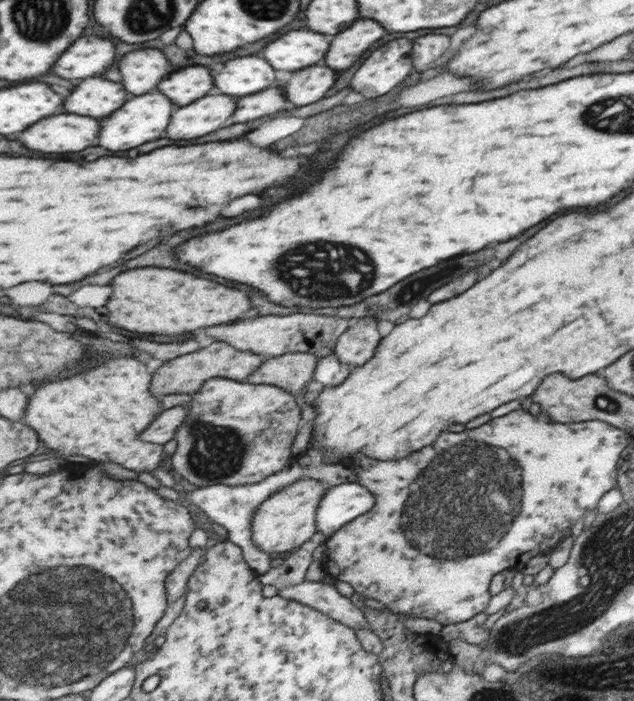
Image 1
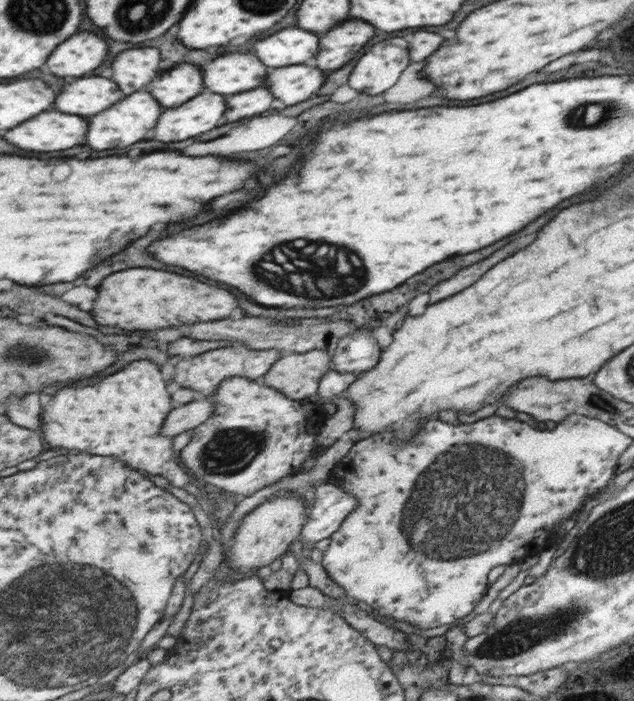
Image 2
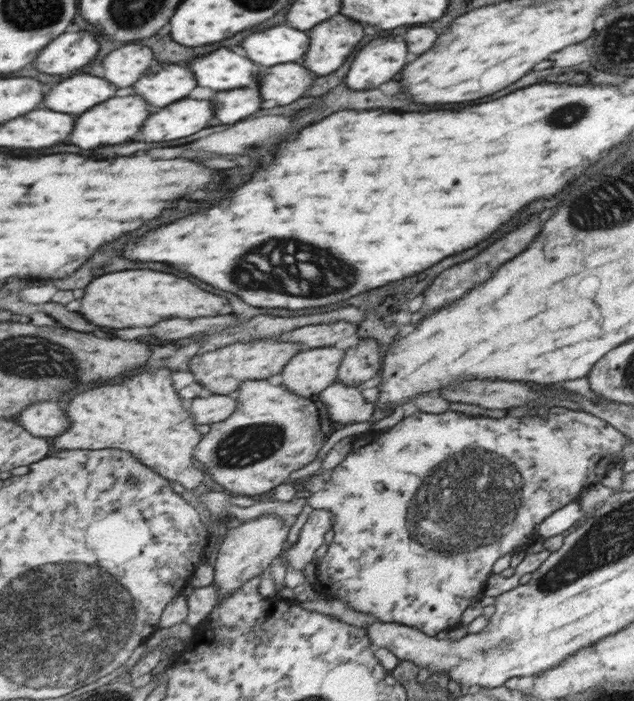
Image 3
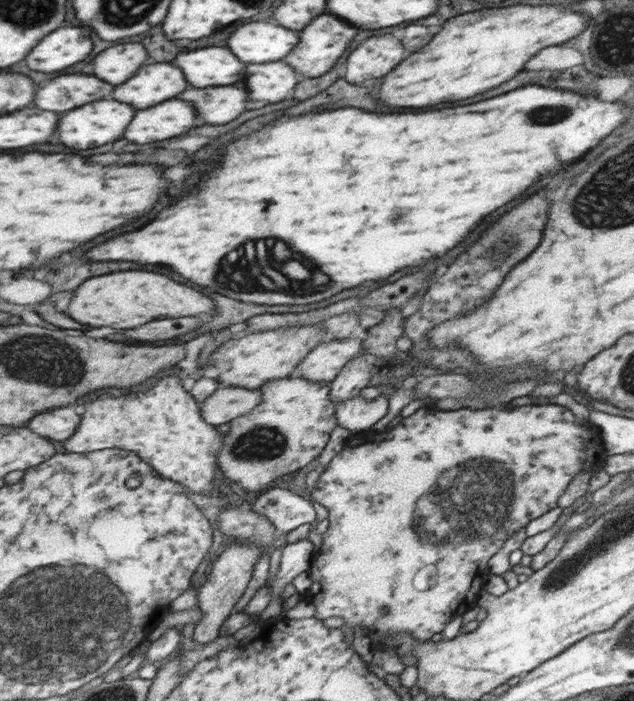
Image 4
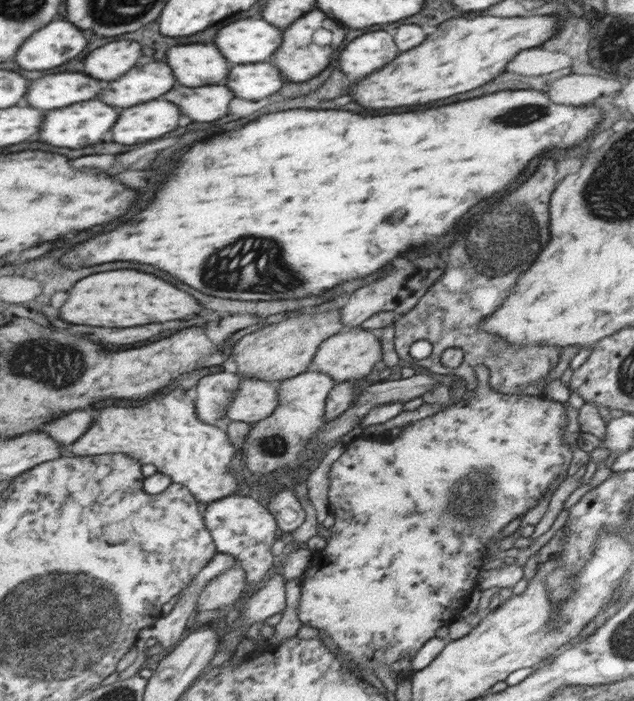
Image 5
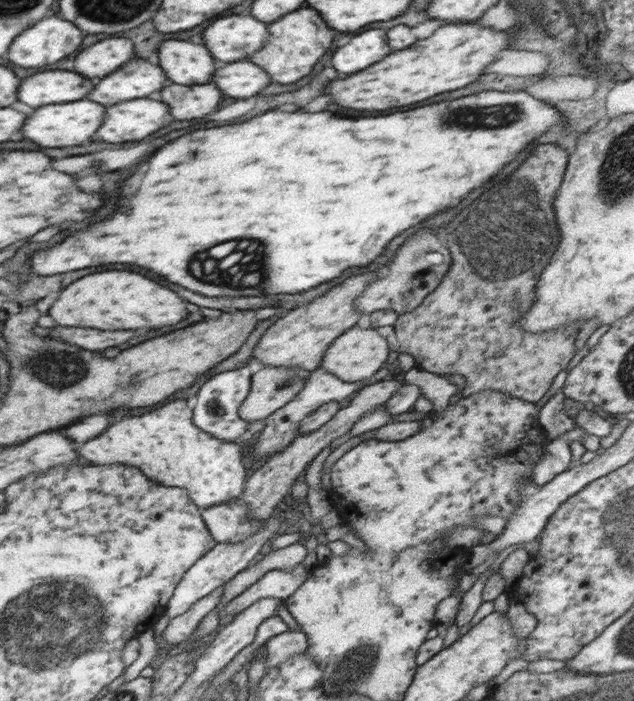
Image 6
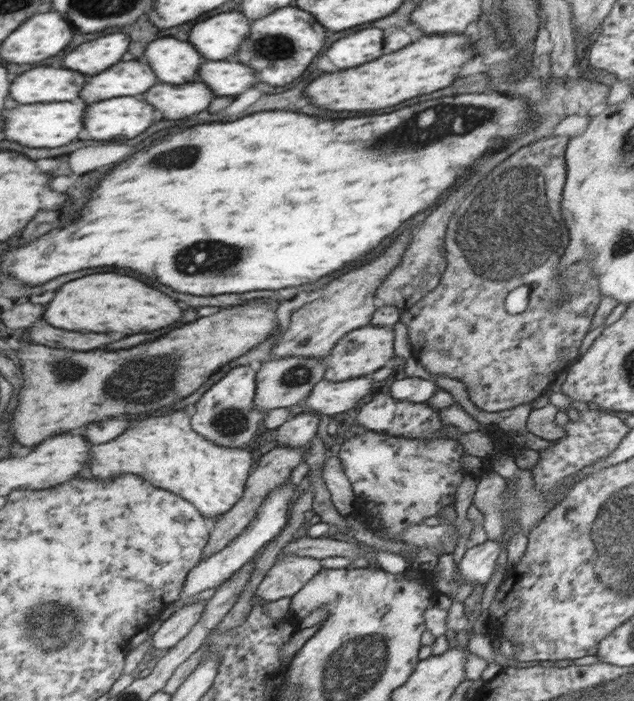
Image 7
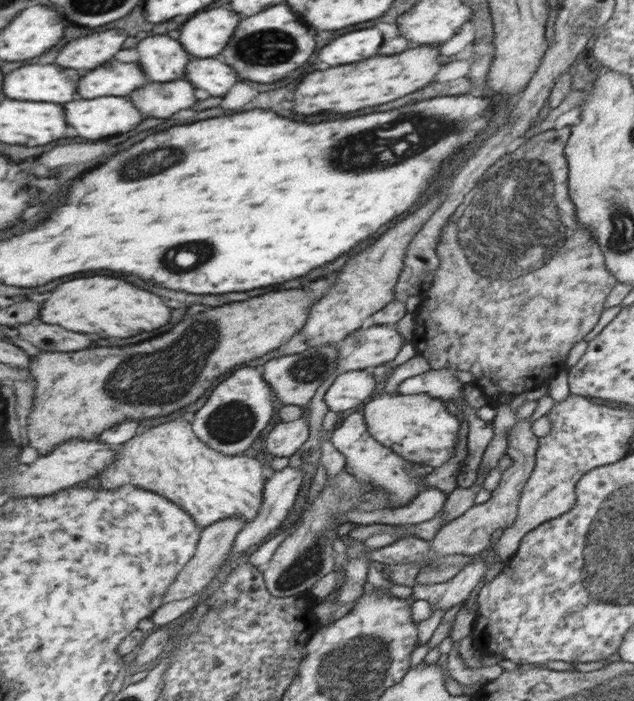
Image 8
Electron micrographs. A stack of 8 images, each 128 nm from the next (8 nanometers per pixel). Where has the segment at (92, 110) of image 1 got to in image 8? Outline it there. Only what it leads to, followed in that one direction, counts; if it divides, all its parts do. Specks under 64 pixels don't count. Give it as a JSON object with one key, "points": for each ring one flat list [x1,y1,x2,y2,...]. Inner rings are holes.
{"points":[[29,64,5,76,5,96,13,100,55,102,75,100,79,72,57,64]]}

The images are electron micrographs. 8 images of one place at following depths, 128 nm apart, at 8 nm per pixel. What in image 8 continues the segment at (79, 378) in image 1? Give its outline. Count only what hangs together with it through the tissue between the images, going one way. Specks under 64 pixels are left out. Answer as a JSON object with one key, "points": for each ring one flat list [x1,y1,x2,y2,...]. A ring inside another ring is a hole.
{"points":[[181,418,151,428,135,440,129,440,129,444,121,446,117,464,113,464,101,474,101,486,113,490,125,484,137,484,137,488,149,488,151,492,157,492,160,496,169,496,169,501,185,508,185,512,188,512,193,521,196,521,201,529,205,529,221,520,234,517,242,519,245,524,254,522,261,512,261,507,264,507,264,491,270,478,269,473,259,456,228,456,216,452,197,436,192,422]]}

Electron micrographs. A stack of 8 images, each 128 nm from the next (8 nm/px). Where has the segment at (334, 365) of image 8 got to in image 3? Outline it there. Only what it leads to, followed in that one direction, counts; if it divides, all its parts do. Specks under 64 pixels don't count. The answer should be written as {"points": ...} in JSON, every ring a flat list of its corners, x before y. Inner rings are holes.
{"points":[[206,394,189,400,195,423,213,425,227,420,239,408,235,395]]}

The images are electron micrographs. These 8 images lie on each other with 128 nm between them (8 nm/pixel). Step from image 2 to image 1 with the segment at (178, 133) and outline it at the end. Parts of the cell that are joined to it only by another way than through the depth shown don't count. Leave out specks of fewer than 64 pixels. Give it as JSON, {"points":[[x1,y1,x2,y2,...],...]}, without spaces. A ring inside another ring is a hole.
{"points":[[205,96,197,104,189,104,177,110,173,124,169,124,169,138,173,140,193,140,207,136,225,126,225,122,235,114,237,100,233,96]]}

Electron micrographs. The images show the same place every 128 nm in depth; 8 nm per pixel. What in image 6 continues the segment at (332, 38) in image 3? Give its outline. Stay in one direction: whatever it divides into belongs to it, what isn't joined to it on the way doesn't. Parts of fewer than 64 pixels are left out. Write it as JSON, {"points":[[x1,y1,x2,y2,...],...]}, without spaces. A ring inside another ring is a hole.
{"points":[[301,8,297,12,291,12,275,20,274,23,268,23,268,28,269,44,265,44,265,48,261,48,261,52,257,52,257,56,253,56,251,62,261,64,261,68,265,68,273,76,273,82,277,84,293,84,309,76,315,64,331,48,333,30,325,24,321,14,311,8]]}

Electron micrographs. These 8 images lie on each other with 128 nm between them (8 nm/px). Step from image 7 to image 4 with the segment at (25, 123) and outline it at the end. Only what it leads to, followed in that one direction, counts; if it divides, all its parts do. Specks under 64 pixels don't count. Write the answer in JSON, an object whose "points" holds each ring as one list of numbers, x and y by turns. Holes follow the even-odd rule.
{"points":[[97,100,85,108,75,108,61,116,61,128,57,128,57,140,69,148,87,150,103,146,105,142,115,142,127,130,135,116,135,108,117,100]]}

